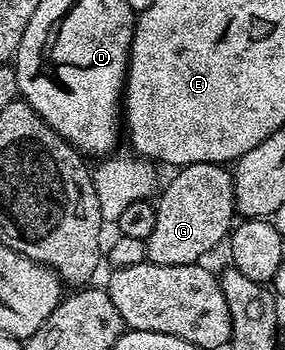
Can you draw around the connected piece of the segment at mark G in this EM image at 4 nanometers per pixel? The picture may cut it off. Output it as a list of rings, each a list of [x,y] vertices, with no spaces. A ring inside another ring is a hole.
[[[188,164],[175,172],[178,173],[167,184],[165,181],[157,197],[156,227],[145,241],[147,261],[160,266],[199,263],[205,252],[212,251],[221,240],[223,243],[229,237],[236,223],[234,178],[229,167]]]

